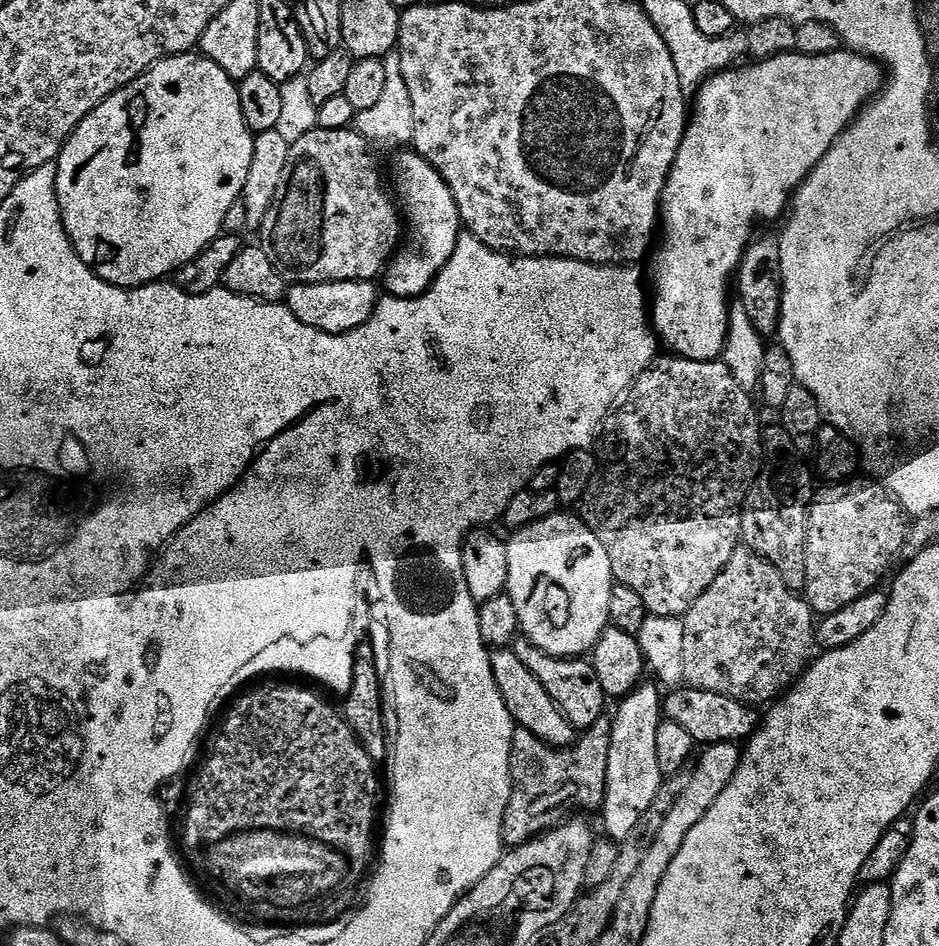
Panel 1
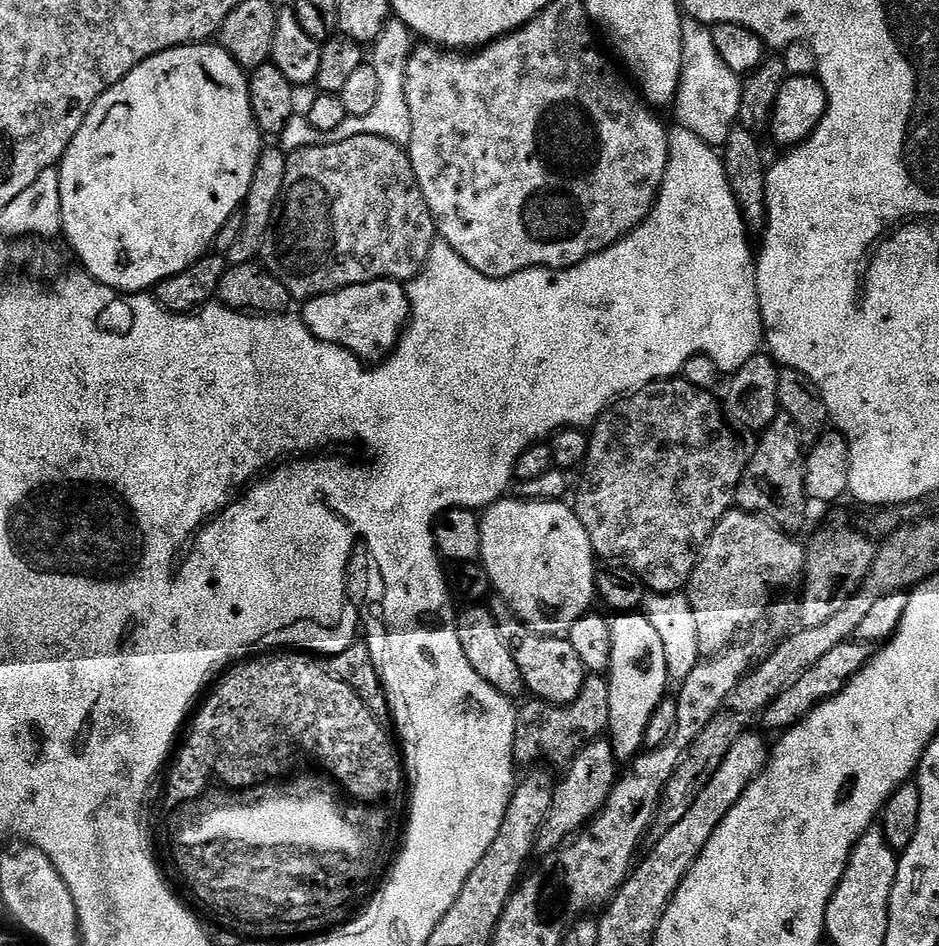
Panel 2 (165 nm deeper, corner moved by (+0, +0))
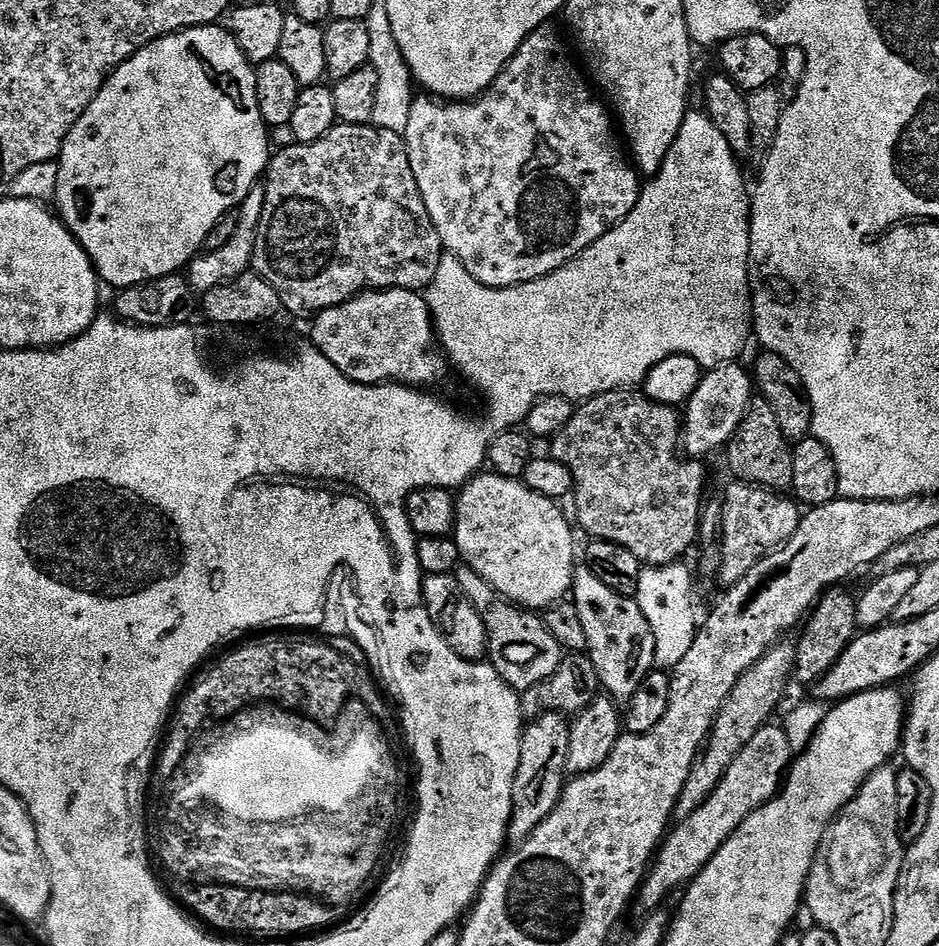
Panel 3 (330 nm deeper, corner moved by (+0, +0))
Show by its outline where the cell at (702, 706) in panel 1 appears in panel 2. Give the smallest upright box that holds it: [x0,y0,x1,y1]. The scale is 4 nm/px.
[762,640,873,730]

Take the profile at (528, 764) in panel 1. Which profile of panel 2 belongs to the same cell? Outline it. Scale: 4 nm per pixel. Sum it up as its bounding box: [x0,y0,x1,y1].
[512,674,610,766]

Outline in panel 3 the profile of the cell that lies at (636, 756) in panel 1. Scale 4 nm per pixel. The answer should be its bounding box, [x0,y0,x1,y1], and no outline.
[574,574,656,701]

